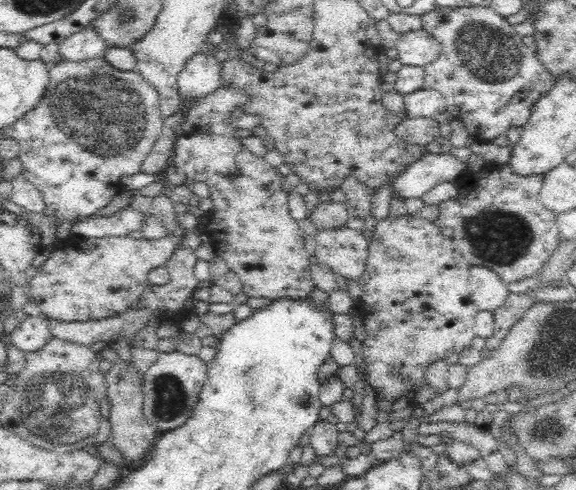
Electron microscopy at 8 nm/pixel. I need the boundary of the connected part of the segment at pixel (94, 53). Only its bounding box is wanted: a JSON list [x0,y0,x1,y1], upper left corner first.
[59,28,108,61]

